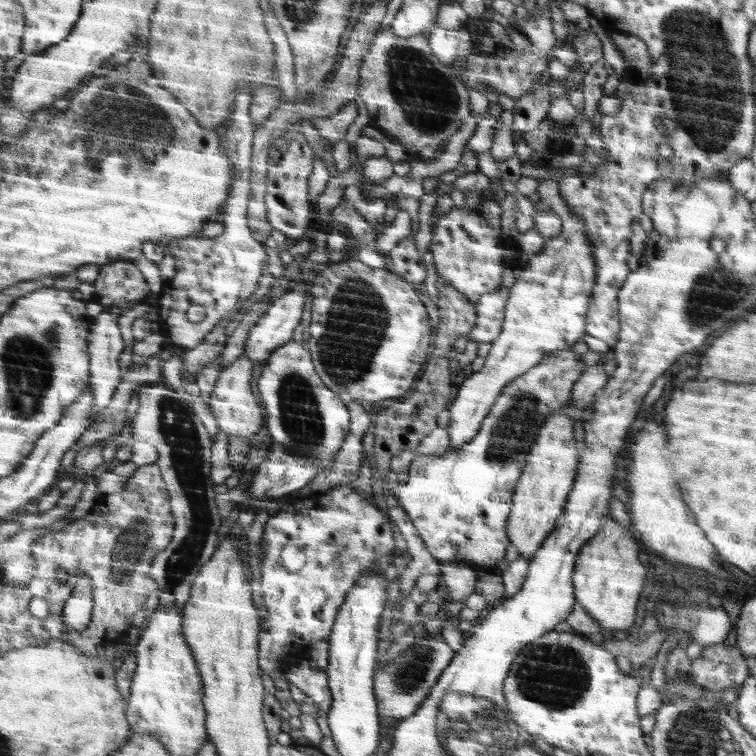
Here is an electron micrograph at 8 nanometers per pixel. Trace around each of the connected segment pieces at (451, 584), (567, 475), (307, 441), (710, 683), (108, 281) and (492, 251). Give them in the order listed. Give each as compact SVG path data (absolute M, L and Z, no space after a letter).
M439 561L440 575L448 589L451 602L466 600L475 592L477 582L476 570L473 566L462 563Z
M565 408L553 410L532 444L532 458L528 458L528 470L524 470L524 478L520 478L520 490L516 491L516 506L512 506L512 518L507 520L507 535L512 538L512 546L519 556L531 560L537 550L558 524L564 514L564 504L567 504L571 490L579 476L580 454L584 446L574 444L574 426Z
M292 339L272 352L267 364L256 374L255 391L264 402L267 430L273 443L284 445L312 465L320 465L321 474L326 475L348 435L350 415L338 394L320 380L308 349Z
M718 643L708 646L692 661L691 680L707 690L739 689L748 678L749 661L738 645Z
M120 260L99 267L94 282L96 293L92 300L103 308L118 305L122 310L132 308L128 302L143 302L150 296L150 287L135 263Z
M467 204L454 206L450 212L440 216L429 246L439 278L444 278L443 282L454 286L476 306L482 294L501 289L502 273L510 268L516 270L516 266L519 270L524 257L521 256L522 250L517 247L517 242L492 229L480 215L480 210L475 211Z

